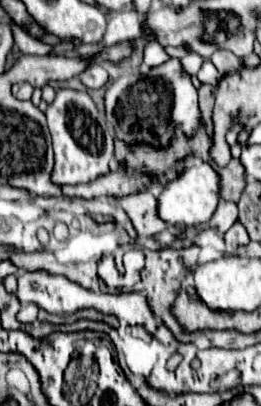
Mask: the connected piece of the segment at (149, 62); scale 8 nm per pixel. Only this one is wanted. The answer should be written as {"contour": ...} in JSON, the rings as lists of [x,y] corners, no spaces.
{"contour":[[[162,45],[158,47],[144,47],[144,69],[152,69],[152,67],[160,67],[170,59],[170,55],[164,51]]]}

